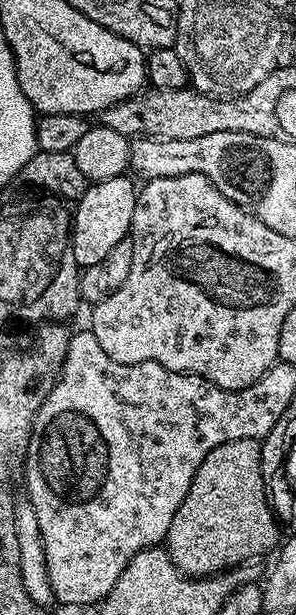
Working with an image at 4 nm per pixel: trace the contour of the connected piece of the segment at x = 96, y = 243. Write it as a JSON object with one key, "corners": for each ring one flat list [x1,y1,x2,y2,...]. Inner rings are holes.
{"corners":[[122,174,100,183,91,183,79,196,71,221,71,252,80,269,97,265,97,261,102,261,110,253,113,245,130,236,137,183,134,183,134,178,127,178,126,174]]}

